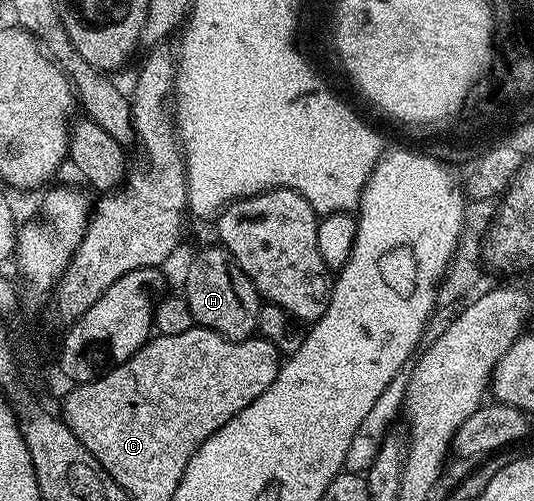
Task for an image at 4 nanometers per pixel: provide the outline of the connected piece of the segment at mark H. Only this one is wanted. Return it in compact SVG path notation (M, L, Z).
M205 247L190 261L185 271L183 298L189 306L190 320L196 326L211 329L228 339L254 338L263 300L251 277L239 269L227 248Z

